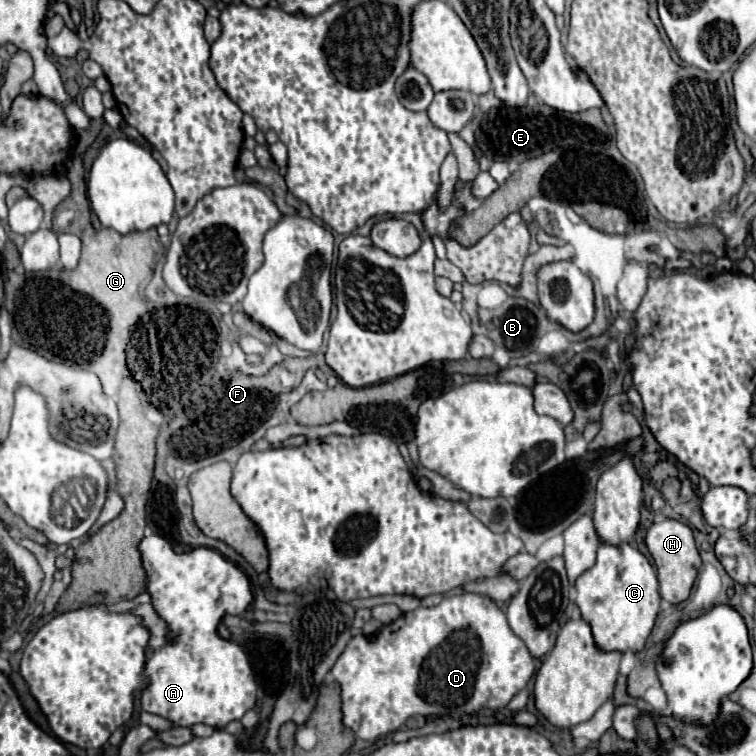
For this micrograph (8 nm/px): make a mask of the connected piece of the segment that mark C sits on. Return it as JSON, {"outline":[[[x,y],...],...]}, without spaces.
{"outline":[[[605,544],[597,550],[597,562],[585,570],[575,582],[575,604],[583,620],[591,624],[595,644],[603,650],[639,652],[655,626],[655,616],[661,604],[657,592],[657,574],[651,562],[631,544]]]}

